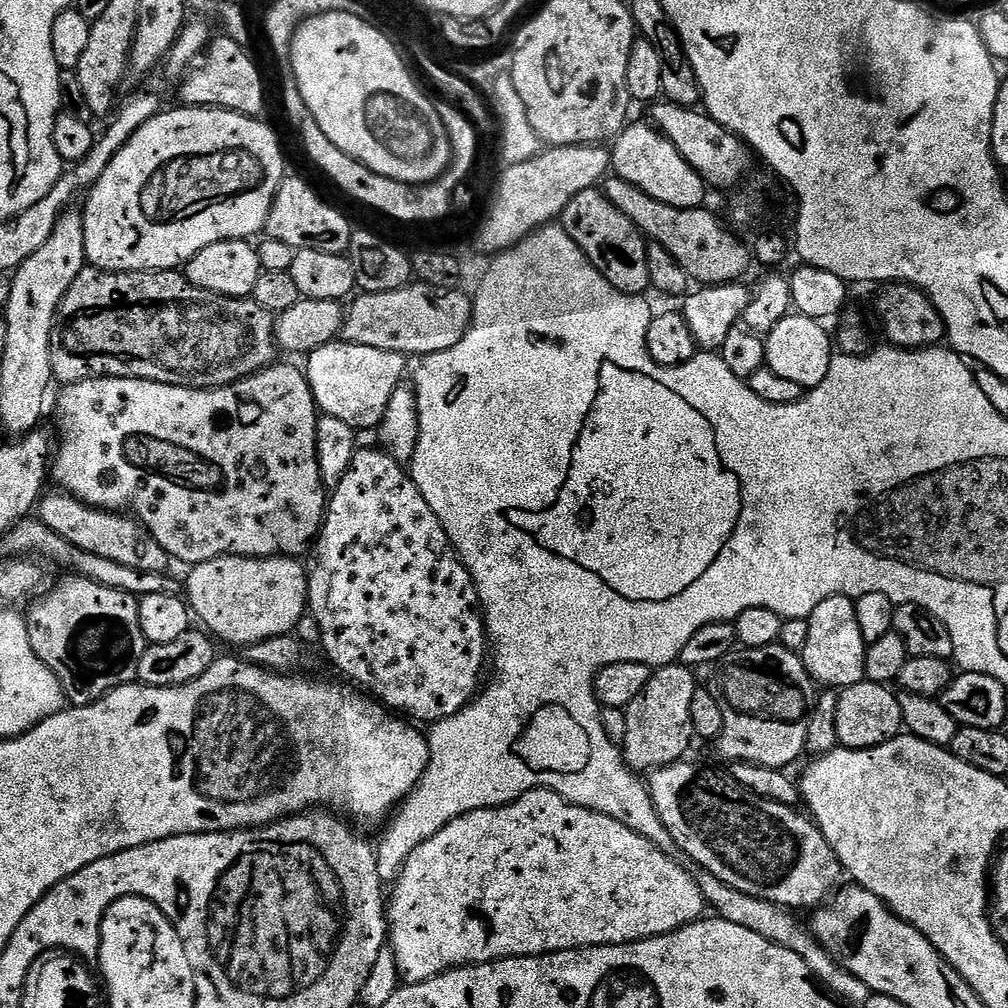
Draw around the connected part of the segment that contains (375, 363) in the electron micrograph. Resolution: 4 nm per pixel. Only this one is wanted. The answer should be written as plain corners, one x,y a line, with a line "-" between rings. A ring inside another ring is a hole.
337,338
318,350
307,353
308,385
317,409
330,418
346,422
346,426
363,430
379,425
394,390
405,383
404,371
410,368
409,357
390,350
374,350
374,346
358,346

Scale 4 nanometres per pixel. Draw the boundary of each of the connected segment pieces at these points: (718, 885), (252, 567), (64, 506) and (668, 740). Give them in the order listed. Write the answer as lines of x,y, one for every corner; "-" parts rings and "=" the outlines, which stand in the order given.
701,871
698,883
704,895
705,905
711,911
713,908
716,911
713,913
719,919
734,922
734,926
746,926
746,930
754,930
754,934
762,934
762,938
766,938
786,950
794,950
794,954
798,954
798,958
802,958
802,962
806,962
806,966
810,966
812,973
831,990
834,996
840,997
845,1005
863,1006
868,1000
870,993
866,982
862,982
862,978
854,978
854,974
850,974
844,969
840,962
818,943
811,931
805,925
803,928
792,917
795,915
789,909
779,908
776,904
766,902
762,898
754,898
750,894
742,894
742,890
734,890
734,886
726,886
726,882
714,878
714,874
709,872
=
219,556
214,558
210,562
202,562
195,565
191,569
192,572
186,579
186,603
195,619
201,620
203,627
207,629
209,633
217,641
224,640
230,644
240,644
239,646
247,646
250,644
256,644
258,641
264,641
266,638
274,638
275,636
287,636
293,631
292,628
299,622
303,616
306,616
306,609
308,606
308,574
305,565
296,558
289,558
287,556
=
63,490
50,492
41,495
38,501
38,519
54,534
58,534
58,537
64,538
70,546
84,550
86,554
96,554
98,558
110,558
110,562
130,566
130,570
142,570
150,574
169,571
168,552
162,550
162,546
158,546
156,539
148,533
148,529
139,520
128,514
91,508
89,504
75,500
=
679,662
665,664
651,673
645,688
625,711
626,736
622,745
628,767
640,774
648,774
667,764
683,761
694,741
690,722
690,698
696,693
697,673

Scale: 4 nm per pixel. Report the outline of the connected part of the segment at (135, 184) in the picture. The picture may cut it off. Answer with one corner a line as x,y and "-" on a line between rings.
175,106
162,110
154,118
150,118
139,130
110,158
110,166
102,170
102,178
87,189
88,201
82,204
84,213
84,229
86,230
86,261
91,267
101,268
103,272
158,272
176,270
187,265
206,246
217,244
223,240
248,240
252,236
259,237
265,231
268,215
276,197
276,191
284,181
284,152
280,149
280,140
276,132
263,119
255,116
244,116
240,112
228,112
225,108
190,108

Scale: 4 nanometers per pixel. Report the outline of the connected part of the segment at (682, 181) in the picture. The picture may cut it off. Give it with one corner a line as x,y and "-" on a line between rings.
629,123
616,137
610,148
610,168
619,179
646,190
650,198
666,202
675,208
698,208
705,203
704,188
706,181
692,169
690,162
678,154
678,150
664,135
656,131
651,123

